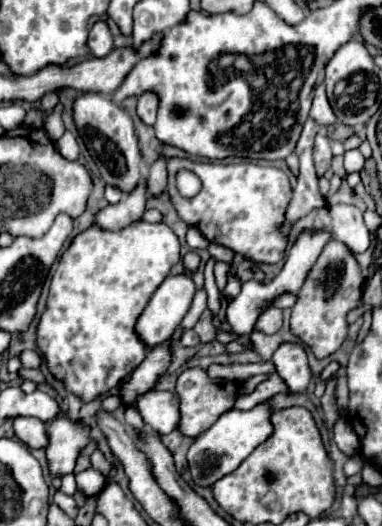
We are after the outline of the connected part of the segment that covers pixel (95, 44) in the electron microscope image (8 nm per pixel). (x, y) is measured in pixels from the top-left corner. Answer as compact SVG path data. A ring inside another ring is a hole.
M96 22L90 30L90 36L88 36L88 46L92 50L92 56L98 56L98 58L104 58L112 52L112 34L106 26L106 22Z

